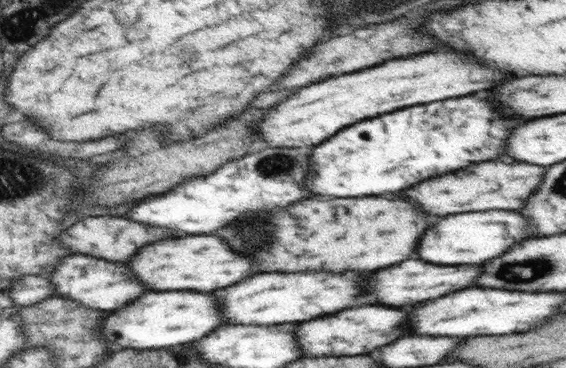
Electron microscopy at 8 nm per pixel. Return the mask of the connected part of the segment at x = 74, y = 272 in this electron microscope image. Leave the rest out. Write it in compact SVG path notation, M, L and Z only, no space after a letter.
M71 254L63 257L63 260L44 276L56 288L56 294L61 298L74 300L87 308L116 311L133 303L137 296L141 296L141 292L145 292L139 280L125 266L126 263L107 262L87 254Z

